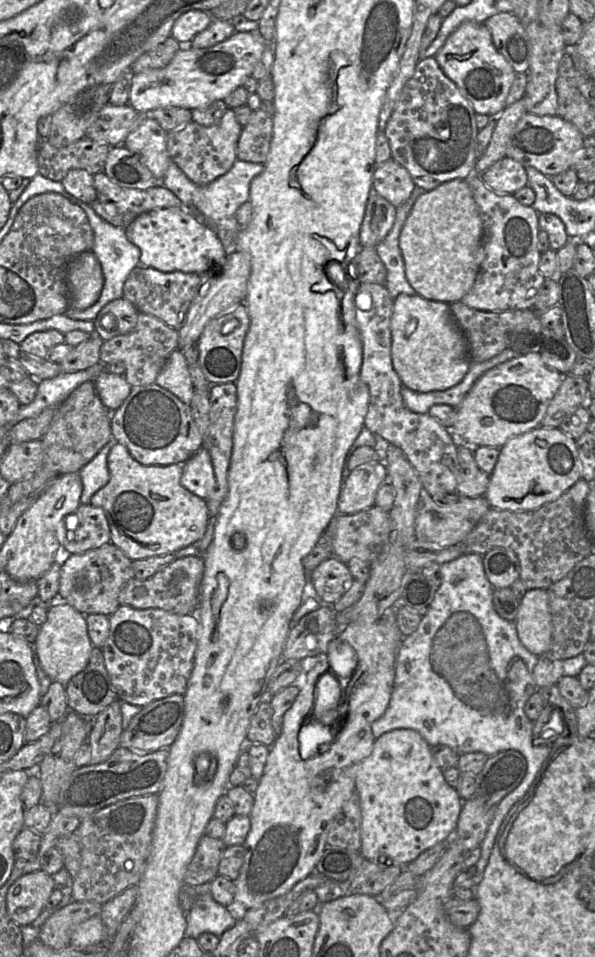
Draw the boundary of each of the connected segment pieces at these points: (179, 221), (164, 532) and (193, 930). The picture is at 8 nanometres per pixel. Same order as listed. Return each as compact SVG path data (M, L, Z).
M183 206L142 213L124 231L140 250L139 265L161 272L207 273L207 264L223 264L227 255L215 231Z
M114 442L107 455L109 482L91 498L90 504L104 510L110 542L132 561L165 554L174 554L187 546L196 545L205 535L210 522L207 503L181 485L183 464L145 466L137 462L128 449Z
M210 882L193 886L197 892L197 900L186 914L185 937L197 939L204 932L221 937L237 923L230 911L214 900L210 886Z

